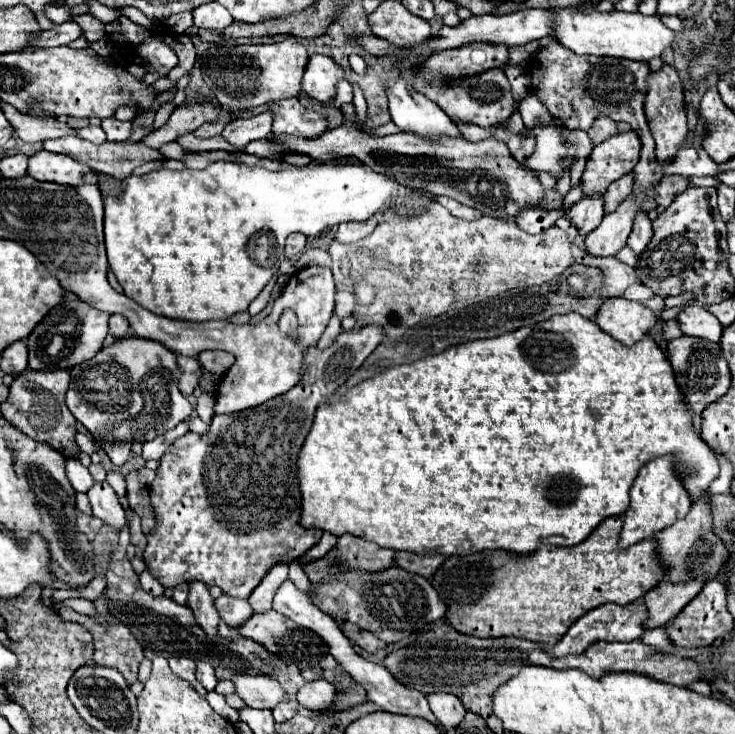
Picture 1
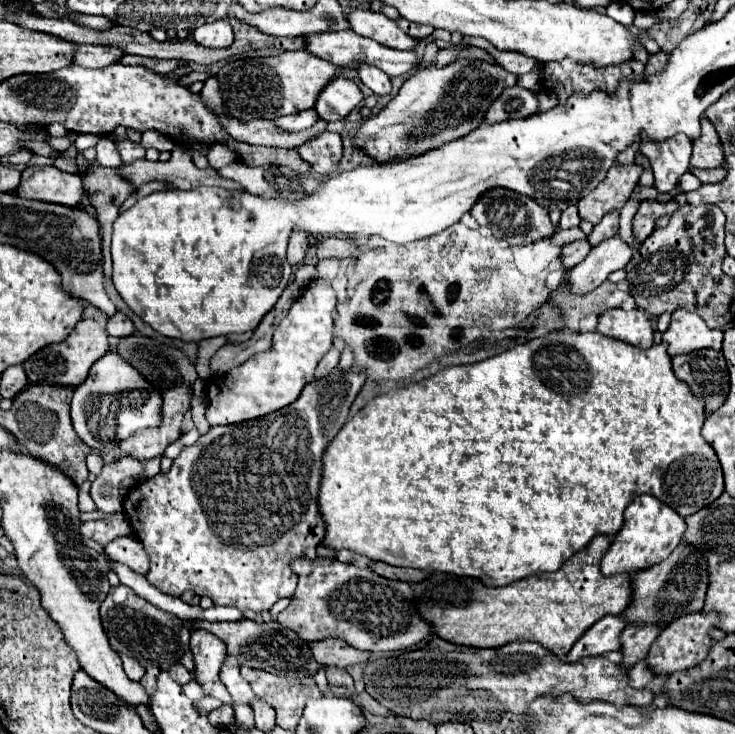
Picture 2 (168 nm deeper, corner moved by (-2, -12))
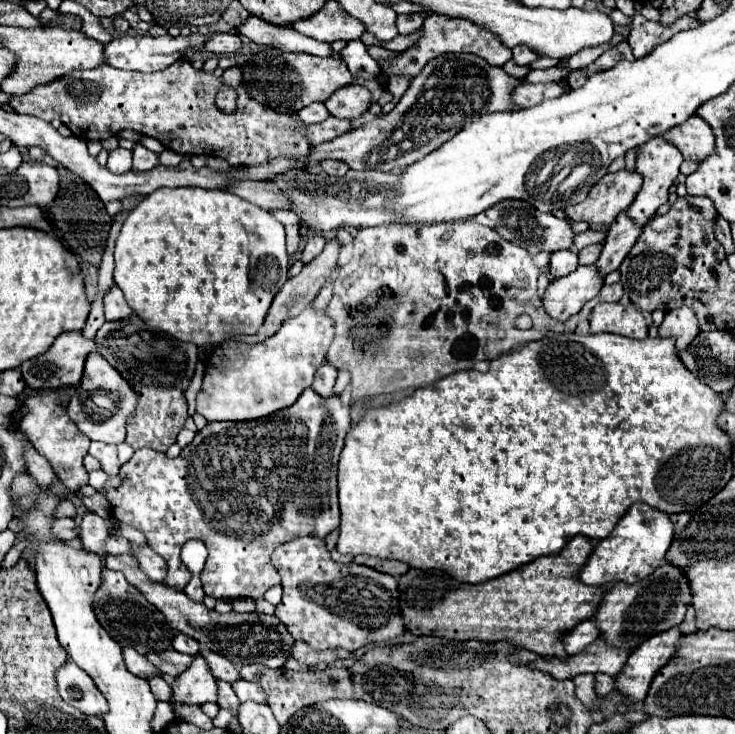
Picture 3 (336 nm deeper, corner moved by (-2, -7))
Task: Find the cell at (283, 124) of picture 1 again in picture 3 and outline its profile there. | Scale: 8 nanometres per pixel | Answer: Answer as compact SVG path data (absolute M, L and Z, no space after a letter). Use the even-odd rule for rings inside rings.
M323 161L321 163L321 167L323 167L323 171L327 173L327 175L331 175L331 177L343 177L347 171L349 171L349 167L343 163L343 161Z

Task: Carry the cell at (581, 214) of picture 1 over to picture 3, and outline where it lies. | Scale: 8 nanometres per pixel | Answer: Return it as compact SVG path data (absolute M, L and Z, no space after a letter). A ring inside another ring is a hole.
M555 251L551 253L551 263L549 263L549 273L553 279L565 277L571 271L577 269L577 255L573 251Z

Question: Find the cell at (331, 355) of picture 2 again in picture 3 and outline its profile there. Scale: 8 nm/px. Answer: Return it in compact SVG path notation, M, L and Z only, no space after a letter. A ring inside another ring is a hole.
M325 363L317 369L315 373L315 381L313 381L313 391L317 391L321 397L327 397L327 395L333 395L333 385L335 385L335 379L337 379L337 371Z

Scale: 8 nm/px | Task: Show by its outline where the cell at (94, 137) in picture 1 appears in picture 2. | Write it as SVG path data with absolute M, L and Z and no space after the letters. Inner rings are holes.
M101 138L95 150L97 150L97 164L109 166L109 168L115 168L121 164L121 156L109 138Z

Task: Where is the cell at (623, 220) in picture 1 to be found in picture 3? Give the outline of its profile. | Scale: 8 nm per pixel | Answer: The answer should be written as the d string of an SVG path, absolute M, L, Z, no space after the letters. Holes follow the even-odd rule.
M595 265L577 267L567 277L549 283L543 295L543 309L551 319L567 321L579 313L581 307L593 299L601 287L603 283Z

